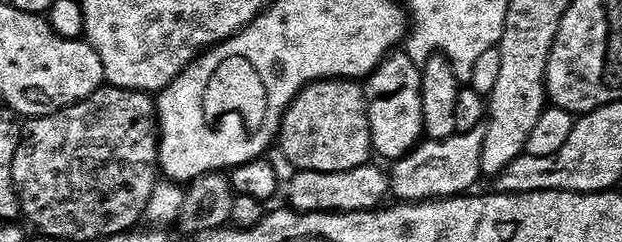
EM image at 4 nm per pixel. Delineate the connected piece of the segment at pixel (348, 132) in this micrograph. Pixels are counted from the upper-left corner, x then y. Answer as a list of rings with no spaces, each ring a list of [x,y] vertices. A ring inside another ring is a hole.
[[[324,80],[312,82],[292,100],[291,106],[283,115],[283,125],[279,127],[277,146],[295,165],[296,171],[312,170],[313,172],[349,172],[353,168],[368,165],[373,158],[371,129],[367,115],[367,95],[364,87],[355,80]]]

